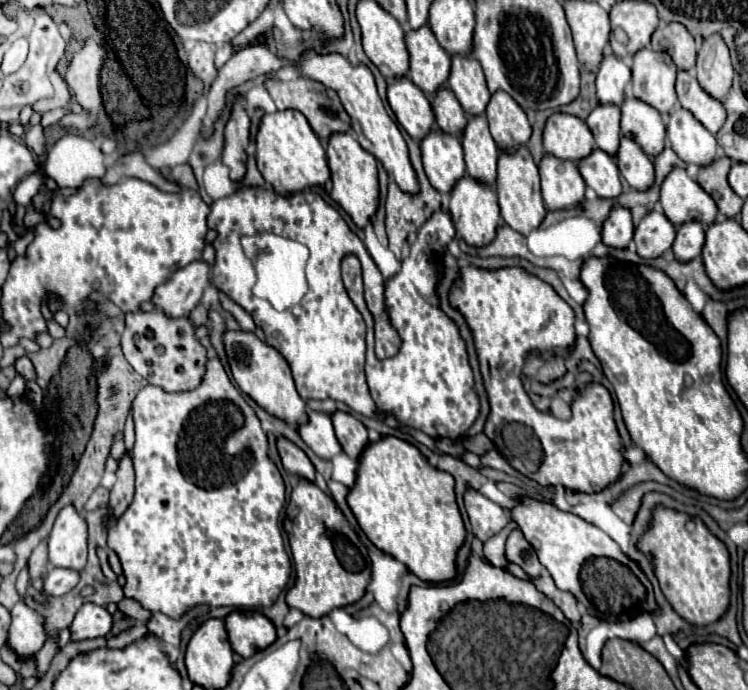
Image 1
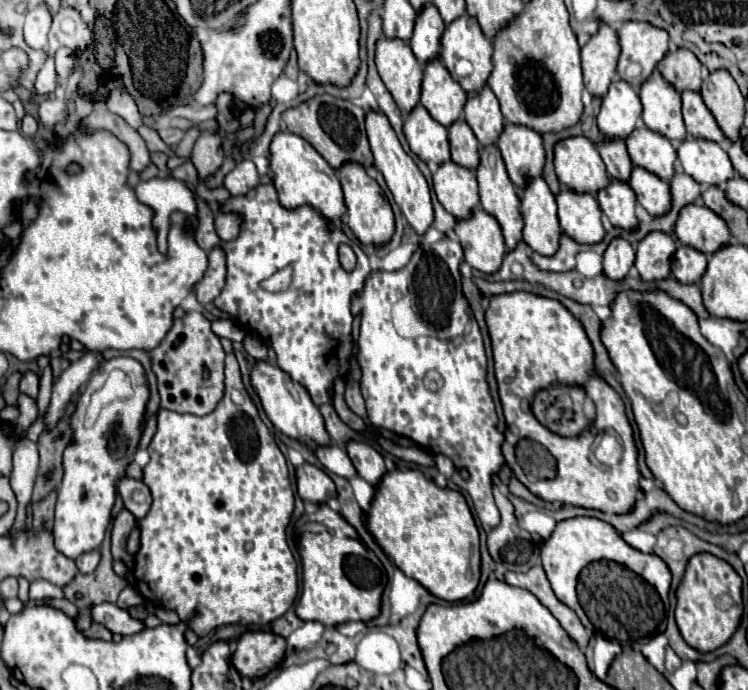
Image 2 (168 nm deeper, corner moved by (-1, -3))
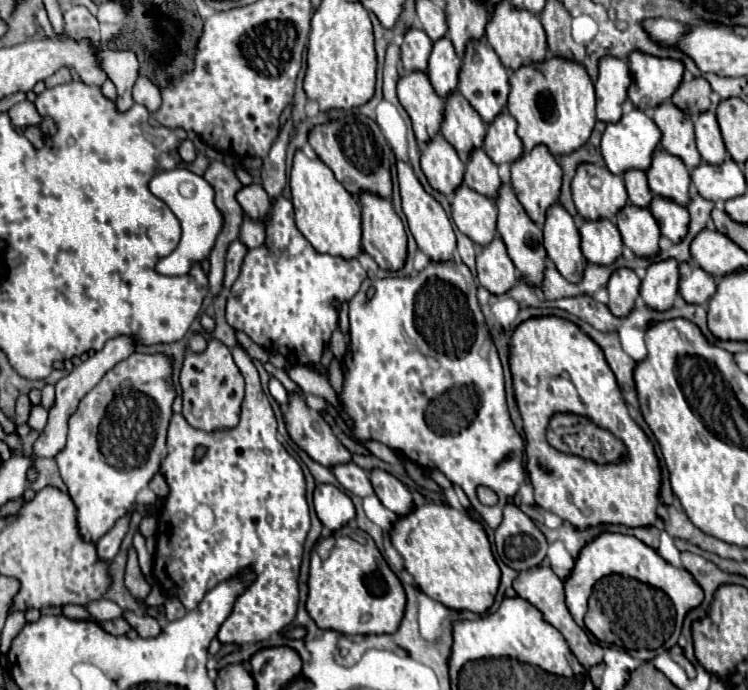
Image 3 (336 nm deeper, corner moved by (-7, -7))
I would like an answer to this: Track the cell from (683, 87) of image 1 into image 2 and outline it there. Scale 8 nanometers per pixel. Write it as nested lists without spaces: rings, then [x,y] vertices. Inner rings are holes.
[[[684,90],[682,94],[682,114],[688,134],[696,138],[714,140],[718,144],[726,144],[724,132],[720,130],[716,118],[712,118],[712,112],[704,106],[704,100],[694,90]]]

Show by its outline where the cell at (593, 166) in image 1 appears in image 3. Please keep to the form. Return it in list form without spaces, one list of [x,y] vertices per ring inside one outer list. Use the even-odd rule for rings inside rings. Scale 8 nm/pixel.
[[[628,204],[616,216],[616,226],[622,234],[624,244],[640,258],[654,258],[660,252],[660,228],[654,222],[650,210]]]

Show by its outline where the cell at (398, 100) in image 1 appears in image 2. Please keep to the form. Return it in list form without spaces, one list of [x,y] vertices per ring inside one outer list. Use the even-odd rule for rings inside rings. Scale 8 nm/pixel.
[[[414,106],[414,110],[404,120],[404,136],[410,150],[418,154],[424,162],[442,164],[450,158],[448,130],[436,122],[424,106]]]

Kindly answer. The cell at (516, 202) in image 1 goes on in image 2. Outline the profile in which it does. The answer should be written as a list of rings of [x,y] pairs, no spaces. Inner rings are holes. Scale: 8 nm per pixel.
[[[542,176],[526,182],[520,194],[520,214],[524,218],[522,240],[538,254],[554,254],[562,228],[556,216],[554,194],[548,190]]]

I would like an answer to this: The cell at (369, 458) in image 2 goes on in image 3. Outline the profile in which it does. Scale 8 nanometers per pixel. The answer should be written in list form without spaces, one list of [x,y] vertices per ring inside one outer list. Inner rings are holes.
[[[372,470],[370,482],[372,482],[374,492],[380,498],[380,502],[388,510],[392,510],[396,516],[402,518],[414,510],[414,498],[412,498],[410,490],[392,474],[388,474],[384,470]]]

